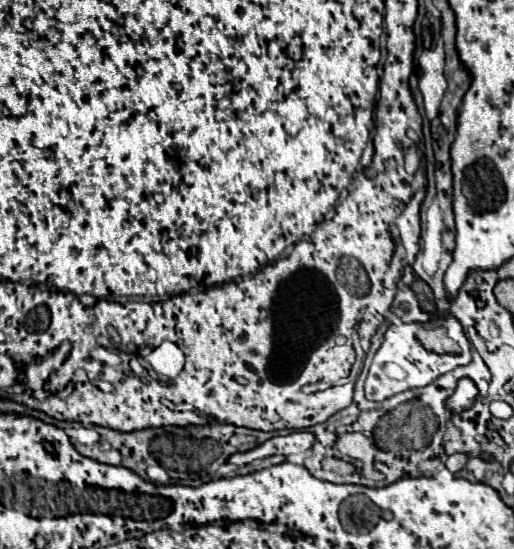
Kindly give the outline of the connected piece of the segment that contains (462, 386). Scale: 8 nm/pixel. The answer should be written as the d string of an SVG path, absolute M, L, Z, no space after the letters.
M462 378L462 380L456 384L456 388L454 388L454 394L446 400L446 408L448 408L452 414L460 414L460 412L472 408L476 398L478 398L478 388L476 388L474 380Z

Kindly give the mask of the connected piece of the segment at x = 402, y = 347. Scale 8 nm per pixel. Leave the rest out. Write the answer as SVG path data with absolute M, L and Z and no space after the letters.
M446 316L443 324L447 328L448 337L460 342L460 346L462 346L460 354L458 352L434 354L434 350L424 348L424 344L416 338L416 326L420 326L418 322L390 324L388 330L384 332L382 346L374 354L370 372L368 372L365 380L364 391L366 398L370 401L382 402L390 398L390 396L398 394L398 392L412 390L412 388L422 388L422 386L434 382L438 376L450 372L452 368L456 368L460 364L468 364L472 360L472 356L470 356L470 346L468 346L468 340L464 336L464 330L462 330L460 322L454 316Z

